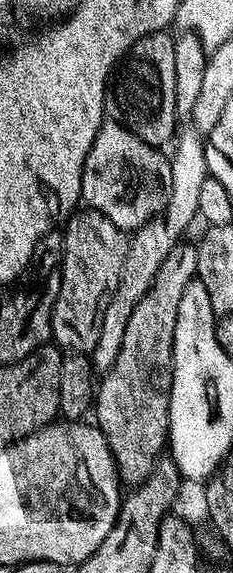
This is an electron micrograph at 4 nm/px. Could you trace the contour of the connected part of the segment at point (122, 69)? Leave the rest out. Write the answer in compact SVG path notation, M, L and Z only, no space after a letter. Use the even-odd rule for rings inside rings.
M168 32L148 33L135 42L124 55L117 60L105 84L105 111L110 122L122 125L131 131L143 143L154 147L165 147L174 140L173 128L179 124L175 111L175 47L174 38Z

